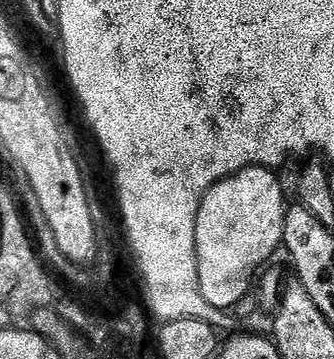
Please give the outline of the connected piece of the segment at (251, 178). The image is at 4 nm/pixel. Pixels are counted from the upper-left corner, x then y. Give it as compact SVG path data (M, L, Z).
M251 165L250 168L241 169L223 181L217 181L207 191L196 215L194 254L198 260L200 291L204 299L212 303L212 307L230 311L234 304L244 299L246 293L251 292L252 282L259 276L260 270L271 260L274 250L283 246L287 208L288 200L281 193L277 172L270 167Z

